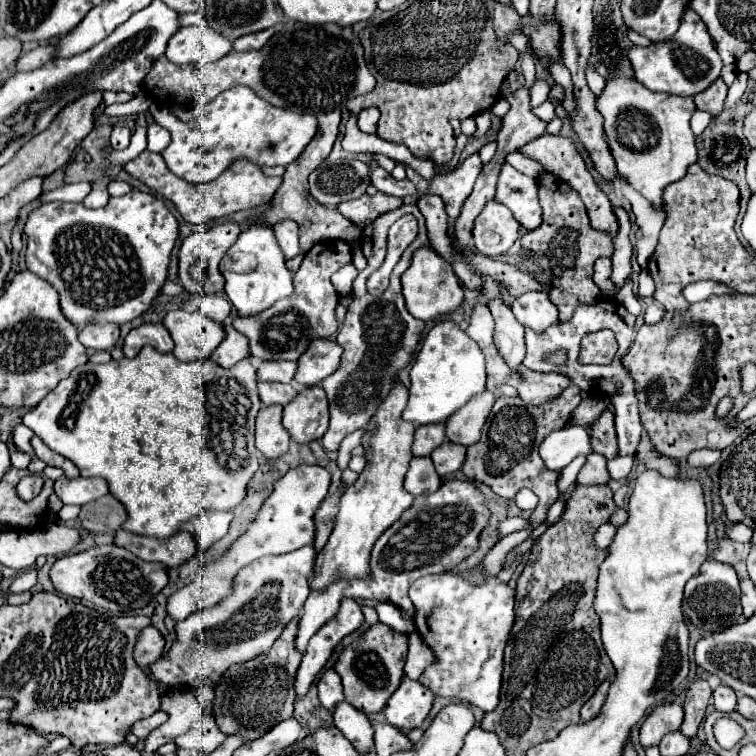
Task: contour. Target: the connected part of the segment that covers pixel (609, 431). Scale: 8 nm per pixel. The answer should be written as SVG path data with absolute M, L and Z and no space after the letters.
M604 410L604 414L598 418L598 422L594 422L592 430L590 430L590 438L592 438L592 450L610 458L618 456L618 438L616 438L616 430L614 430L614 414L610 410Z

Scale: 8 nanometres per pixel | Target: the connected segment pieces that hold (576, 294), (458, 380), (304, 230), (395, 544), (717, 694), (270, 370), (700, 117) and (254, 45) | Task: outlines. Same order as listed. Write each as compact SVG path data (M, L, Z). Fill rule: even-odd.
M544 172L538 184L538 198L542 206L542 224L536 230L526 232L520 238L520 244L524 250L532 254L544 254L550 260L552 278L548 284L548 294L560 312L560 322L566 322L578 304L588 304L602 298L602 292L592 280L594 262L602 256L612 256L614 244L608 234L592 230L580 196L560 178Z
M440 320L422 340L422 348L410 368L410 382L410 398L402 416L414 426L442 422L462 408L474 394L486 390L484 354L456 322Z
M337 106L330 112L322 112L317 116L318 132L316 138L312 138L312 142L308 144L308 150L304 150L304 154L300 154L300 158L292 164L286 166L284 172L284 182L280 184L278 192L274 194L271 201L271 208L267 212L258 215L253 219L255 223L265 221L265 223L273 225L280 220L294 220L300 228L300 250L302 254L306 254L312 246L324 240L336 240L344 238L344 230L348 226L352 226L352 222L348 218L344 218L338 210L330 210L330 208L322 208L308 192L308 176L310 172L316 170L316 166L320 162L324 162L334 146L334 140L338 136L338 124L340 124L341 110Z
M448 480L434 494L416 496L412 506L376 540L370 554L370 576L336 580L324 590L312 590L304 602L304 614L300 618L300 630L296 636L296 648L304 652L312 634L328 622L338 610L340 600L346 598L366 598L378 602L392 602L394 606L404 606L412 616L412 604L408 598L408 586L426 574L446 572L468 558L476 546L478 536L486 526L490 512L484 504L484 494L476 490L474 484L462 480Z
M718 686L712 696L714 696L714 706L716 706L716 710L720 710L720 712L732 712L732 710L736 710L736 700L738 700L738 696L736 696L736 692L734 692L732 688L728 688L728 686Z
M268 360L258 368L258 378L268 382L292 382L296 366L294 360Z
M696 110L694 114L692 114L692 120L690 120L690 126L692 126L692 132L694 134L702 134L702 130L708 126L708 122L710 122L710 114L706 114L706 112L700 112L700 110Z
M268 28L268 30L260 30L256 34L248 34L244 38L238 38L234 42L234 50L260 50L274 34L278 28Z

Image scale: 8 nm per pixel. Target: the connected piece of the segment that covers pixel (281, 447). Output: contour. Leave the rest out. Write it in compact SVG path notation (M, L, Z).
M264 406L256 416L256 448L266 458L280 458L288 452L290 434L282 426L282 406Z

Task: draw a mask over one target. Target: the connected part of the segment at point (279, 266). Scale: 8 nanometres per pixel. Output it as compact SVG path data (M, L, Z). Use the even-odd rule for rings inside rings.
M246 226L232 246L232 250L226 254L226 258L220 262L220 272L226 278L226 294L228 300L238 310L238 316L254 316L270 308L280 298L286 298L294 292L292 286L292 274L286 268L286 258L282 250L276 244L276 238L272 234L270 226ZM240 266L256 266L254 270L246 270Z

